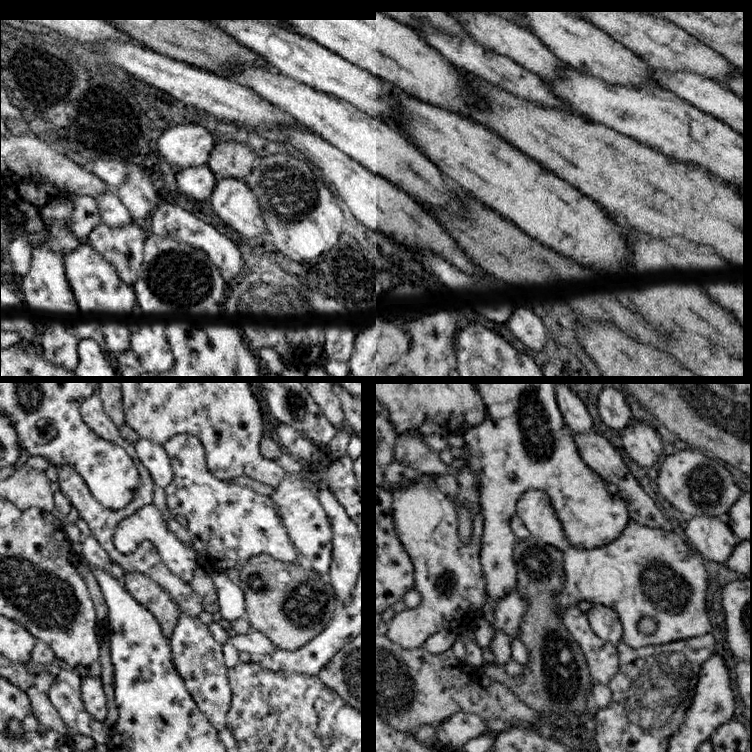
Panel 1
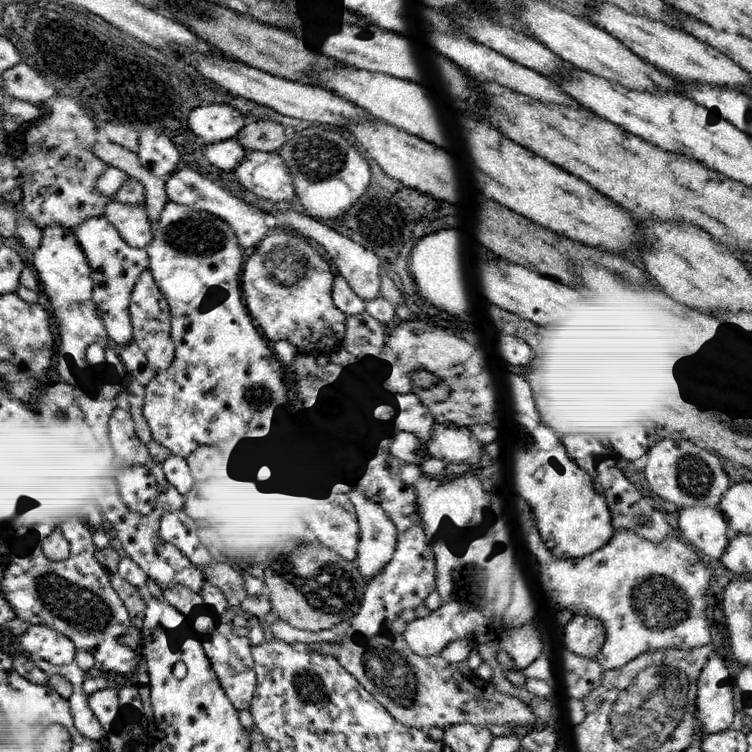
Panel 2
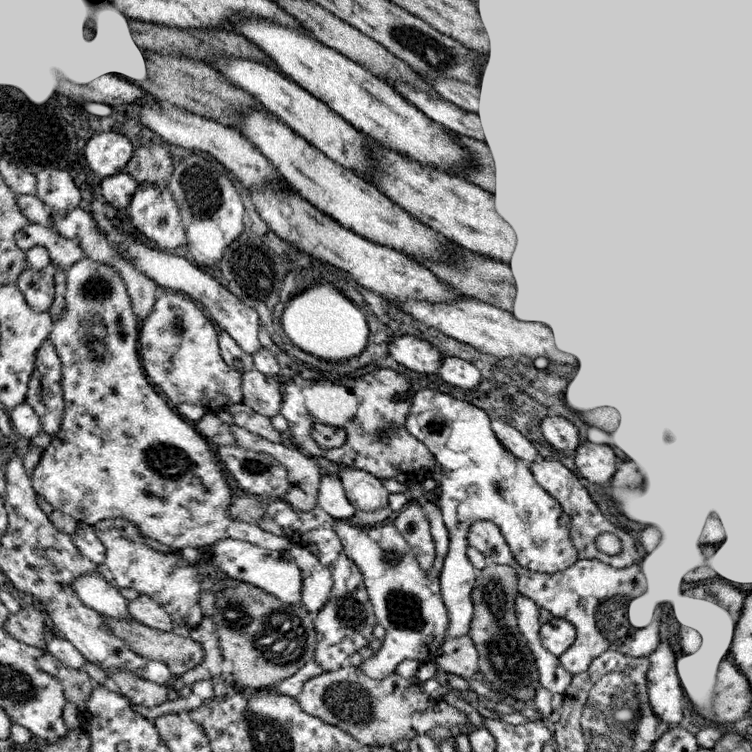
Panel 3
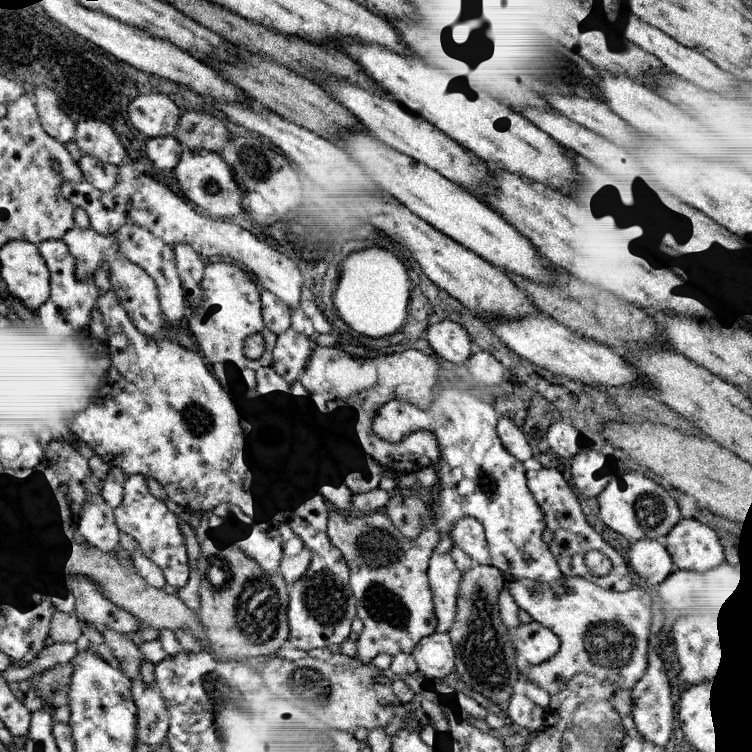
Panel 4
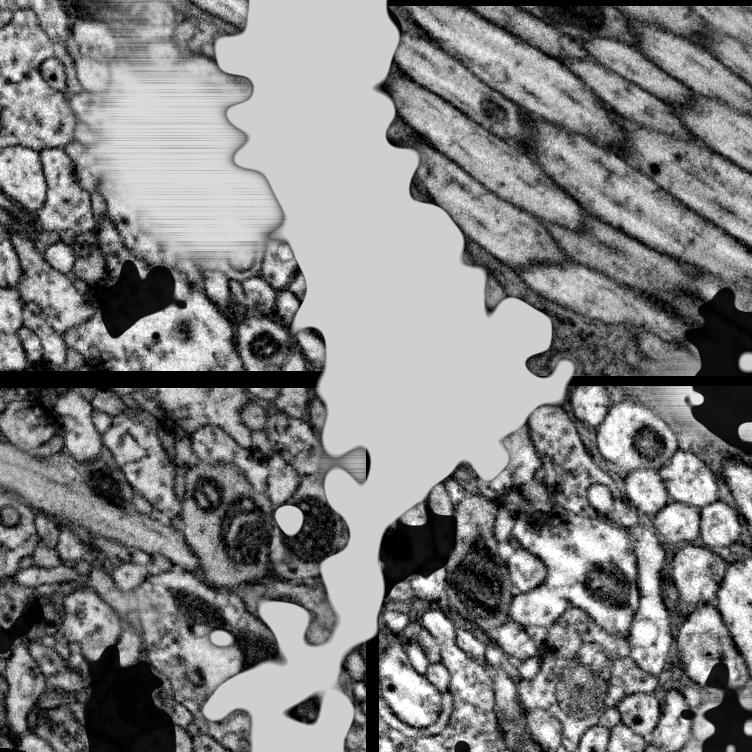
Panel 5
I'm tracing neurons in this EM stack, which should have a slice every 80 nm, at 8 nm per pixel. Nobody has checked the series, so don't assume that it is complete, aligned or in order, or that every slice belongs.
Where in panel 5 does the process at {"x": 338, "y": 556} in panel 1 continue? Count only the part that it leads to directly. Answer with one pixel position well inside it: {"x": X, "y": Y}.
{"x": 282, "y": 482}

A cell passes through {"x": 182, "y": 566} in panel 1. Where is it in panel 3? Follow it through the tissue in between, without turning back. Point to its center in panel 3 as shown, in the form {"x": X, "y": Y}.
{"x": 93, "y": 590}

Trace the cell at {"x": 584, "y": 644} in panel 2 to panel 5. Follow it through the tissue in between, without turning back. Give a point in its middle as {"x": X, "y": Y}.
{"x": 526, "y": 571}

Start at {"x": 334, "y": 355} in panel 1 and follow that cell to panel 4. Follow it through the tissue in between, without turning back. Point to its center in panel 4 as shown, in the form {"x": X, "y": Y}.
{"x": 292, "y": 352}

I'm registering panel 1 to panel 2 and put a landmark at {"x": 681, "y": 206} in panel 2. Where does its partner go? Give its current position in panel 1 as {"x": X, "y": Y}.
{"x": 699, "y": 234}

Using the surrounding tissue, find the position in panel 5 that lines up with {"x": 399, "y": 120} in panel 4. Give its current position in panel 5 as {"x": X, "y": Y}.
{"x": 408, "y": 46}

